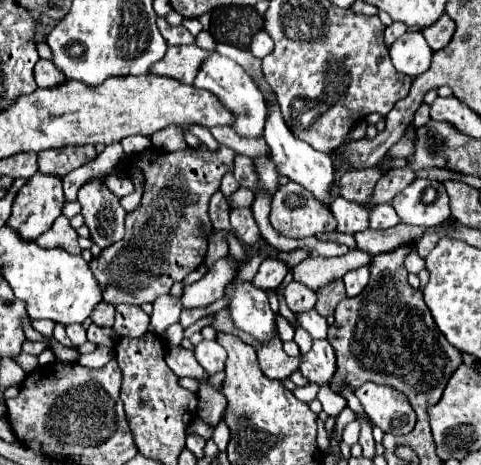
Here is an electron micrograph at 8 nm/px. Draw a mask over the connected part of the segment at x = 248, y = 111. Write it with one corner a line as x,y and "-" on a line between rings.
218,52
210,54
198,68
198,74
194,78
194,86
196,88
206,88
212,94
216,94
220,98
220,102
224,106
228,106
228,110
234,112
234,130
240,136
262,136
264,132
264,122
266,122
266,104
264,98
260,94
260,90
254,86
254,82
250,80
250,76
244,72
242,66
238,66
234,60
220,56

